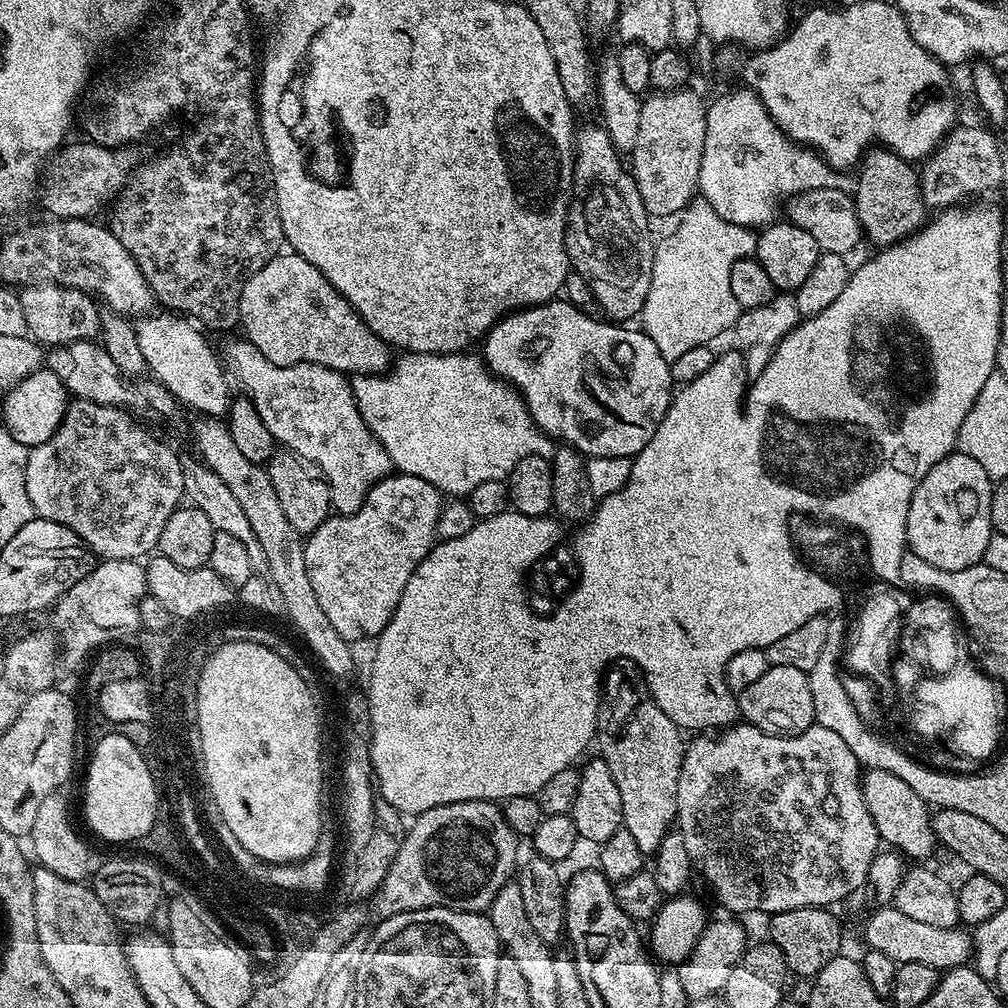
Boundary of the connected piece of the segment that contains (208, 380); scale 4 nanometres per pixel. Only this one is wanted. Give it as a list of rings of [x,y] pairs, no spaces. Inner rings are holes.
[[[145,315],[134,324],[138,334],[138,350],[142,350],[142,358],[146,358],[151,379],[158,381],[177,405],[185,404],[186,407],[201,412],[201,417],[204,418],[227,417],[230,403],[228,380],[224,377],[224,368],[220,365],[215,350],[203,336],[205,333],[183,315],[156,315]]]

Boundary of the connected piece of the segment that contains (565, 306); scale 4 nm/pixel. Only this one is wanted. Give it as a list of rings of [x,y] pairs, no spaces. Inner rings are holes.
[[[563,298],[549,300],[546,304],[535,304],[532,308],[521,308],[509,312],[488,331],[487,336],[483,337],[484,352],[482,351],[482,359],[492,375],[499,376],[501,380],[511,384],[519,392],[521,398],[526,402],[528,412],[532,415],[532,421],[540,427],[540,431],[545,436],[553,441],[563,442],[567,447],[575,448],[585,457],[626,456],[634,458],[640,453],[642,446],[646,446],[646,442],[650,442],[650,438],[654,438],[654,430],[658,430],[658,422],[662,422],[666,410],[672,405],[674,385],[670,361],[662,355],[658,346],[654,346],[652,339],[643,330],[636,329],[635,332],[634,329],[628,328],[632,326],[621,326],[619,323],[609,322],[604,318],[595,320],[594,317],[587,316],[588,314],[585,309],[576,308]]]

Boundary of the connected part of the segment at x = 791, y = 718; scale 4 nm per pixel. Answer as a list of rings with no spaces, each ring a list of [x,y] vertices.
[[[770,666],[762,678],[738,694],[740,716],[771,736],[797,736],[816,723],[814,694],[810,694],[808,673],[795,666]]]

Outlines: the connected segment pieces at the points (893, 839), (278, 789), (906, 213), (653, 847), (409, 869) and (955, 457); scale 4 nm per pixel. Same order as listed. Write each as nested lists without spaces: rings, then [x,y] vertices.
[[[887,770],[881,772],[865,771],[862,783],[866,810],[872,812],[872,821],[878,830],[881,841],[889,849],[895,850],[909,861],[927,861],[924,859],[935,848],[938,848],[938,841],[932,829],[930,805],[922,798],[918,798],[918,794],[914,794],[914,790],[910,790],[910,786],[906,786],[906,782],[902,782],[902,778],[897,778],[894,774],[888,773]]]
[[[229,640],[227,644],[220,651],[220,656],[215,656],[212,659],[212,664],[207,664],[204,667],[204,680],[198,681],[198,726],[200,733],[204,736],[204,756],[206,758],[206,775],[212,776],[212,792],[214,799],[220,800],[220,808],[222,809],[223,816],[227,816],[227,825],[235,838],[246,848],[250,850],[251,854],[256,855],[258,858],[265,860],[266,863],[272,864],[294,864],[307,858],[320,842],[322,831],[320,831],[320,787],[324,784],[324,768],[320,765],[320,716],[316,713],[316,700],[314,697],[313,689],[306,686],[306,682],[302,682],[302,674],[298,674],[298,670],[294,670],[294,666],[290,666],[290,662],[286,662],[286,658],[278,655],[273,648],[262,646],[258,642],[250,642],[249,640]]]
[[[873,146],[864,153],[858,165],[859,172],[854,199],[858,222],[866,240],[876,244],[877,249],[886,248],[924,227],[926,205],[920,193],[920,172],[909,161],[883,146]]]
[[[630,660],[619,661],[605,671],[596,715],[595,743],[600,743],[599,759],[610,766],[614,783],[622,793],[624,828],[638,841],[638,850],[655,854],[662,838],[676,824],[678,778],[684,761],[685,737],[654,702],[644,673]]]
[[[467,800],[443,804],[419,813],[416,820],[399,841],[392,865],[380,890],[371,897],[370,905],[381,917],[387,918],[397,912],[413,912],[423,908],[449,908],[459,912],[487,913],[495,895],[505,883],[513,879],[518,868],[516,843],[518,837],[504,819],[504,810],[499,803],[490,800]]]
[[[954,450],[918,482],[908,511],[908,548],[938,570],[957,572],[981,563],[993,534],[990,498],[994,481],[974,458]]]

